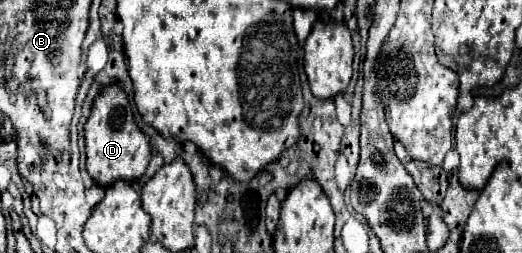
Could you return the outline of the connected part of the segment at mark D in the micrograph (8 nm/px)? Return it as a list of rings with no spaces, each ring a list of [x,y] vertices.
[[[117,84],[103,88],[103,92],[95,98],[91,106],[91,116],[87,118],[85,124],[85,144],[87,144],[87,172],[97,184],[107,186],[113,180],[121,178],[137,180],[145,174],[151,158],[149,138],[135,124],[129,98]]]

